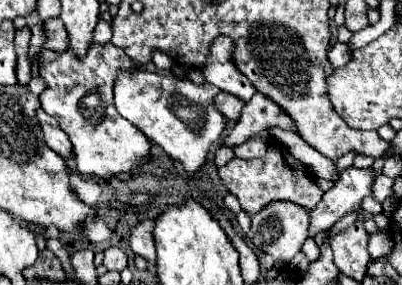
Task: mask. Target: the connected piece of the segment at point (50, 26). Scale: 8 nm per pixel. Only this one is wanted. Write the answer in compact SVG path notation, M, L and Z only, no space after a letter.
M60 18L44 22L44 30L46 30L46 36L48 36L48 42L44 44L44 48L56 50L56 52L62 52L62 50L68 48L68 30L64 30Z

